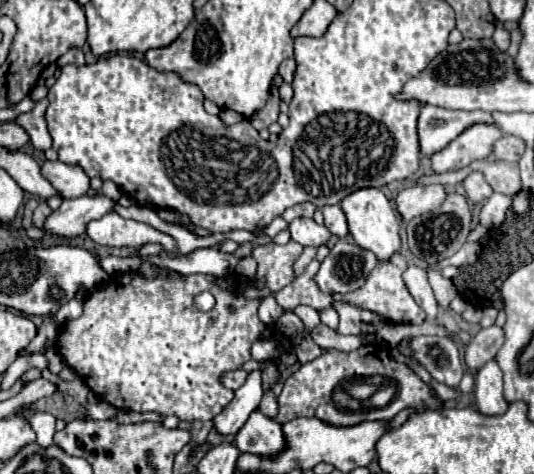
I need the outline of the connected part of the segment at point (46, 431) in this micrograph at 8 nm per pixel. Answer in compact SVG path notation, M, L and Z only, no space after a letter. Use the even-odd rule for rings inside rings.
M34 413L30 417L30 425L32 429L38 433L38 443L42 447L48 447L52 443L52 437L54 437L54 423L56 423L56 417L52 413Z

